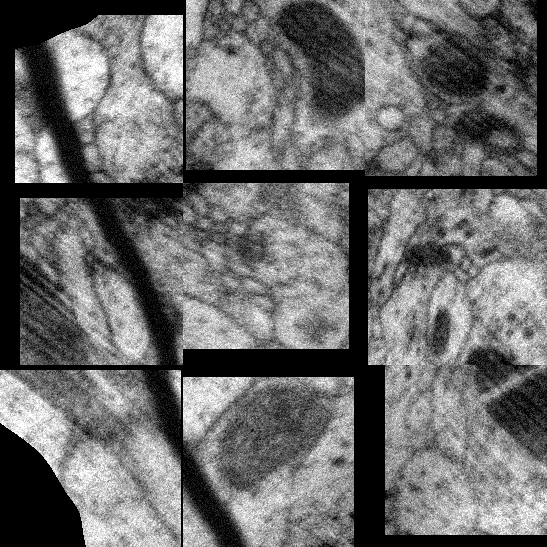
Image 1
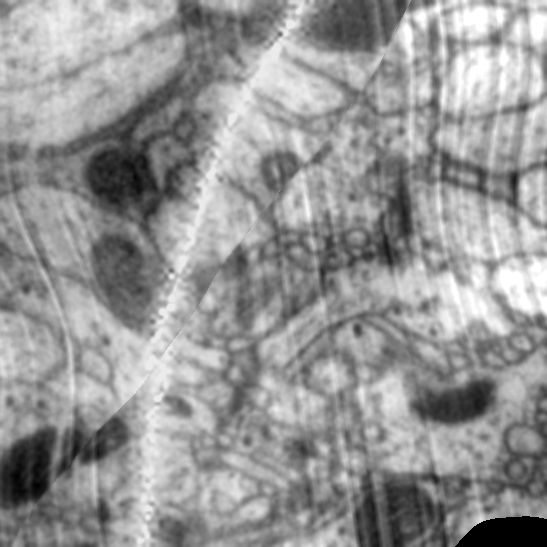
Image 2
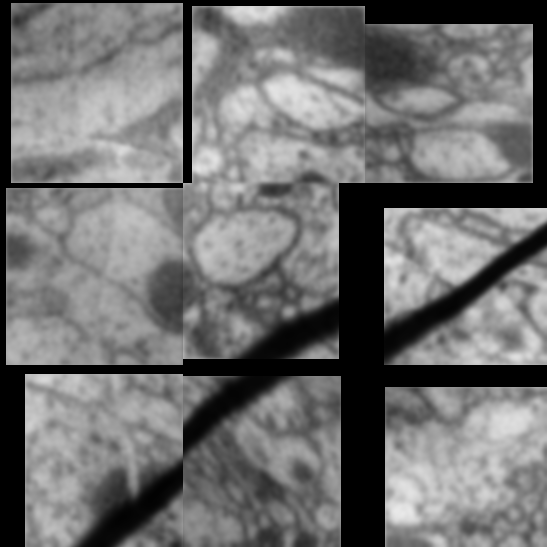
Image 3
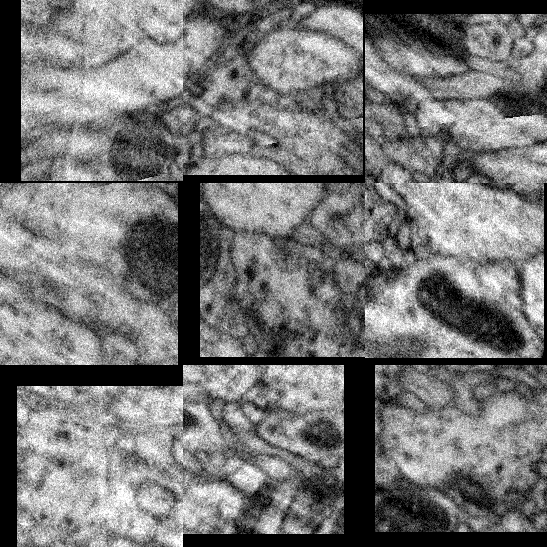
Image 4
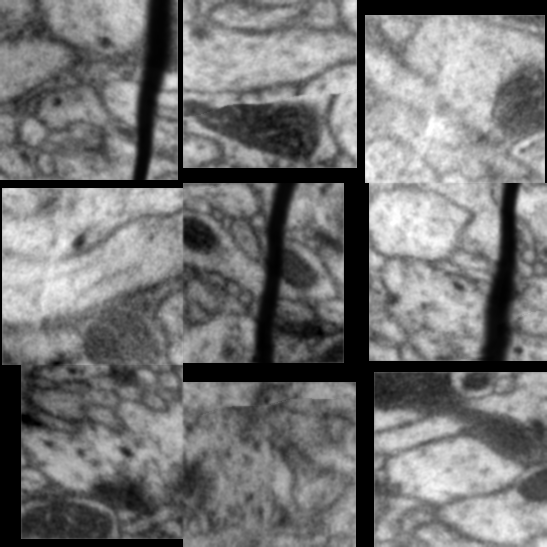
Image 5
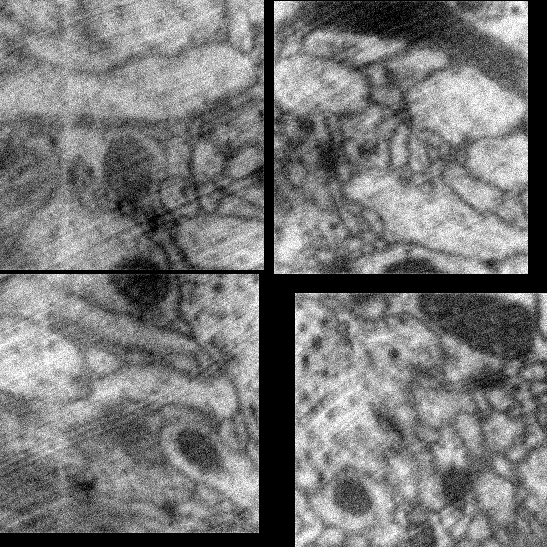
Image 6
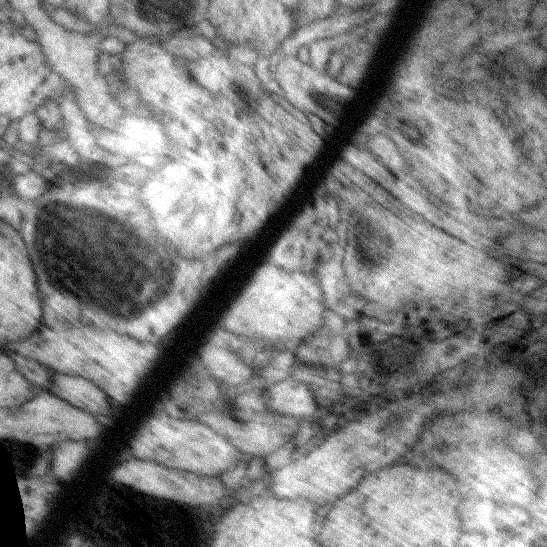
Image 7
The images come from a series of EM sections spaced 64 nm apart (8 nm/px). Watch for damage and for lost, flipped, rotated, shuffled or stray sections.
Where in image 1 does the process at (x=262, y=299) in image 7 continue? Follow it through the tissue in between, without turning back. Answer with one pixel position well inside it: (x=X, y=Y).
(x=195, y=337)

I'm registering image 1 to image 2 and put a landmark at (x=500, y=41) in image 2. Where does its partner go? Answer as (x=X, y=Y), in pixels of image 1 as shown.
(x=36, y=160)

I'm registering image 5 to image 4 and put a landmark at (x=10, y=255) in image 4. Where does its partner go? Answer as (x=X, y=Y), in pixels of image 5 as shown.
(x=383, y=84)

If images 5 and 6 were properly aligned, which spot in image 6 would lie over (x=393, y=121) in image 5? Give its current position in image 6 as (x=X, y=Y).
(x=9, y=295)

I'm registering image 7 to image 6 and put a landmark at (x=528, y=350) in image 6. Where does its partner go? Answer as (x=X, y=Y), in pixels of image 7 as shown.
(x=37, y=215)

